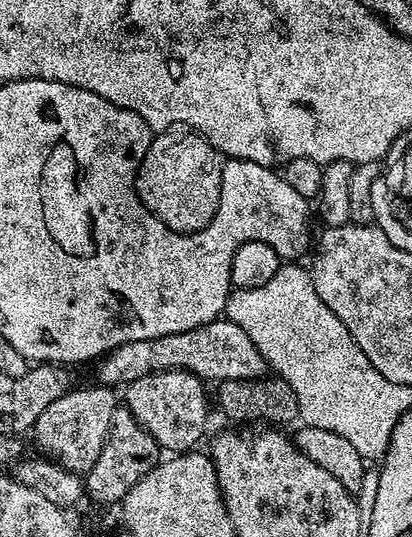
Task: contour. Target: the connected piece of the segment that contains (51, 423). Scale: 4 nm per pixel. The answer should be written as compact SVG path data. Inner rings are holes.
M92 386L70 390L60 396L39 418L31 429L31 436L37 439L44 455L54 464L60 465L69 472L84 474L95 466L99 454L113 429L113 410L118 407L119 396L112 387Z

